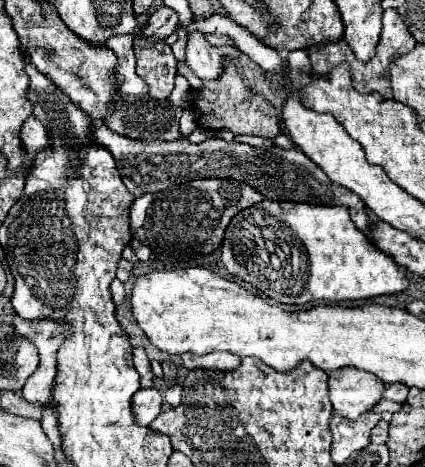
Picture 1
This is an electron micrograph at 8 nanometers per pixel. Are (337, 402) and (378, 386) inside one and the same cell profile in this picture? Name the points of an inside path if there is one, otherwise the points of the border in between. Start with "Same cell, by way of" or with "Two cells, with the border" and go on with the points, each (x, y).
Same cell, by way of (356, 396)

